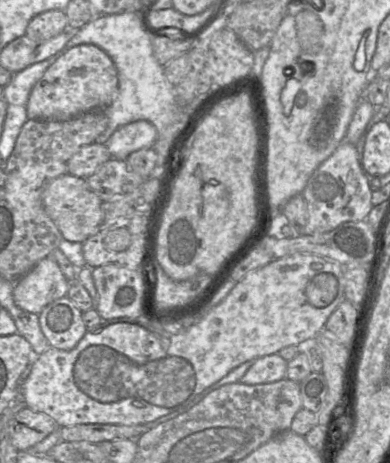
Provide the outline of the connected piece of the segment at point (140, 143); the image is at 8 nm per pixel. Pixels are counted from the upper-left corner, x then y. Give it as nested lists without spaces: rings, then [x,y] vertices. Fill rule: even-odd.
[[[137,120],[116,129],[105,142],[113,159],[125,160],[132,152],[151,147],[158,137],[149,121]]]

